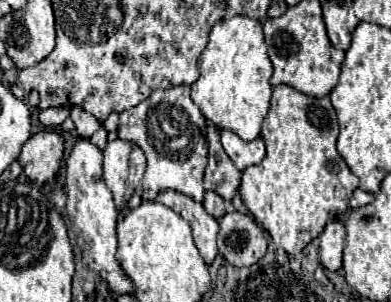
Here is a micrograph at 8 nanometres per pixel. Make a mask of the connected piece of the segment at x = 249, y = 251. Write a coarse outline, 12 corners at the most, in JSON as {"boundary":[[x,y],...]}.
{"boundary":[[249,215],[219,219],[217,247],[227,263],[251,267],[267,241]]}

